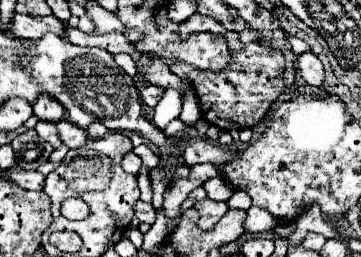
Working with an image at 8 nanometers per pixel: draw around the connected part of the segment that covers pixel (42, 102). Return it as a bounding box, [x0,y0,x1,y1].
[31,94,65,122]

